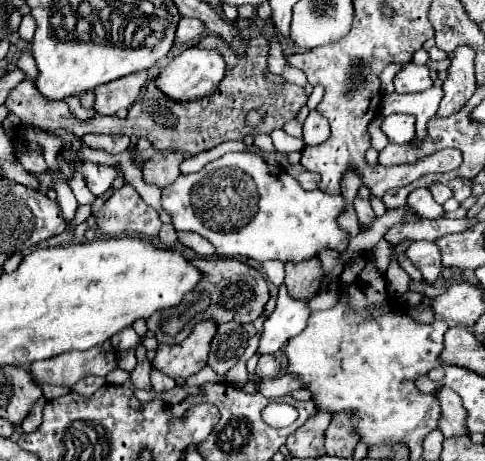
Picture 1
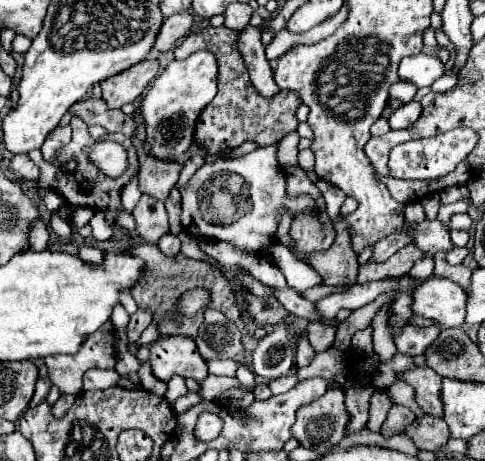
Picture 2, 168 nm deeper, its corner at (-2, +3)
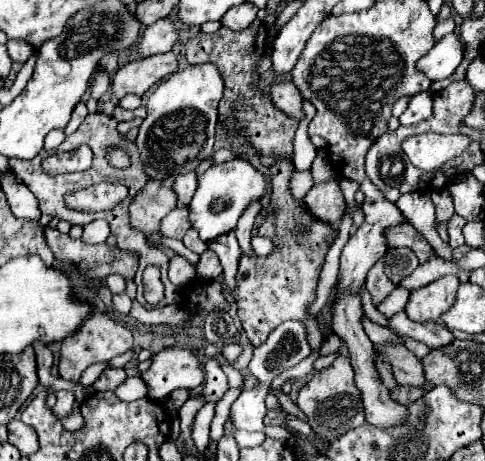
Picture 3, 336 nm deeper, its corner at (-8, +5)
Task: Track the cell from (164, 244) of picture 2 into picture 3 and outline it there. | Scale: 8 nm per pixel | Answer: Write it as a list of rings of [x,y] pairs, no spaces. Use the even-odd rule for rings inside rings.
[[[174,254],[174,256],[170,258],[168,276],[170,276],[170,282],[172,282],[172,284],[176,284],[176,286],[186,286],[186,284],[190,284],[190,282],[196,278],[196,268],[194,268],[194,264],[190,264],[184,256]]]

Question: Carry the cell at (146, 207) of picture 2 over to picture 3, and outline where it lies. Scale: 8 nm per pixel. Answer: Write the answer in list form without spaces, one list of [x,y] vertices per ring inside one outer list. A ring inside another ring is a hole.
[[[176,208],[172,210],[160,224],[160,232],[168,238],[176,238],[180,240],[184,236],[184,232],[190,228],[190,222],[186,218],[186,208]]]

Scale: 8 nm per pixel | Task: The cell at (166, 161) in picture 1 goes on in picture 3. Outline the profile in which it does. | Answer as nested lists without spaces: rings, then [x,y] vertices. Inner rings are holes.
[[[174,176],[168,180],[148,180],[130,204],[130,222],[144,234],[158,232],[160,220],[176,208]]]

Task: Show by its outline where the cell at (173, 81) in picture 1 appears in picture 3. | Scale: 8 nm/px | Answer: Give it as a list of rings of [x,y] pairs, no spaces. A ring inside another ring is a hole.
[[[206,62],[174,72],[172,76],[162,80],[158,88],[148,96],[148,116],[140,126],[136,144],[150,178],[162,180],[196,170],[202,160],[214,154],[214,128],[222,90],[222,74],[214,64]]]

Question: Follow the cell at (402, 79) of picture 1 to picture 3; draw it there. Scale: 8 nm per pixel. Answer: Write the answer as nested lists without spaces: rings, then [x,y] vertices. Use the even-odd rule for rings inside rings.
[[[456,34],[444,36],[426,56],[422,56],[416,64],[420,72],[424,72],[432,82],[450,78],[454,70],[460,66],[464,58],[464,44]]]

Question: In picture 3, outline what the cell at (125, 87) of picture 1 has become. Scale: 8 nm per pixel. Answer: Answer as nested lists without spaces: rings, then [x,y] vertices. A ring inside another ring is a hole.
[[[172,52],[156,54],[142,60],[132,60],[126,66],[118,68],[112,78],[112,92],[120,100],[126,94],[142,96],[150,86],[160,82],[164,76],[176,72],[178,60]]]

